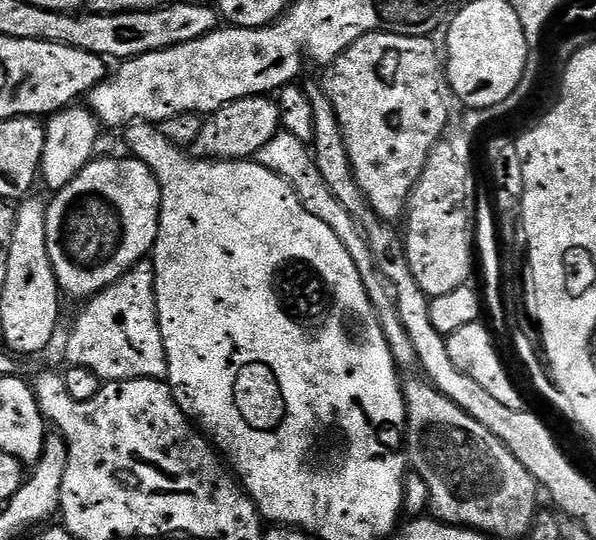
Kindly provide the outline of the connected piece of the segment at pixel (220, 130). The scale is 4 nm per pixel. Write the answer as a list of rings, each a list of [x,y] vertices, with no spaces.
[[[255,94],[242,100],[234,100],[207,115],[202,124],[202,132],[198,132],[198,140],[194,140],[190,150],[198,158],[243,162],[255,159],[263,145],[268,144],[281,130],[279,101],[272,96]]]

